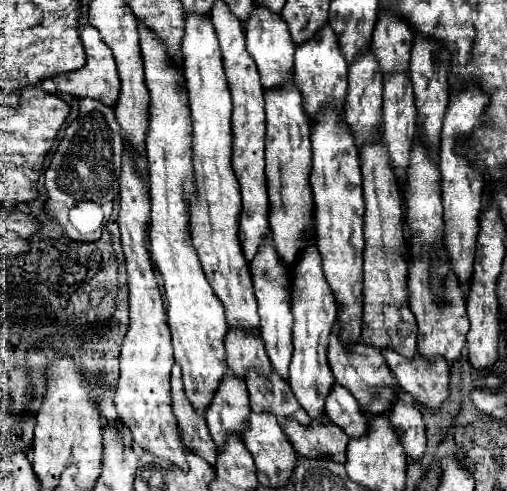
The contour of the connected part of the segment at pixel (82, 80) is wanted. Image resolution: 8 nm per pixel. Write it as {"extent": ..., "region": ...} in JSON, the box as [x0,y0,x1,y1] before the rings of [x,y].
{"extent":[53,23,121,103],"region":[[[89,23],[79,25],[79,37],[83,41],[85,55],[87,55],[85,65],[77,71],[55,75],[53,83],[59,87],[59,91],[65,91],[73,97],[95,97],[95,99],[101,99],[101,101],[107,101],[107,103],[115,103],[117,97],[119,97],[121,85],[119,85],[119,75],[117,75],[117,67],[115,67],[115,59],[113,59],[111,49],[103,43],[99,31]]]}

